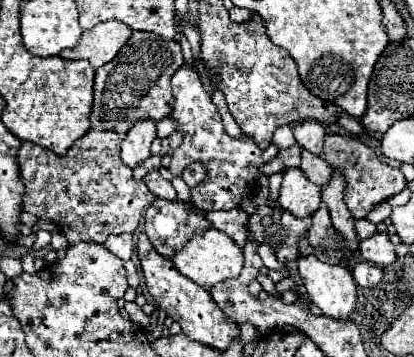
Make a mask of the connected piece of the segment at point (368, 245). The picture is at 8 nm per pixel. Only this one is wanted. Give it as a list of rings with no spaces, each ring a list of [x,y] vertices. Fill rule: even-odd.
[[[377,232],[375,236],[371,236],[363,244],[359,244],[359,252],[367,262],[371,262],[371,264],[375,264],[379,268],[385,268],[385,266],[389,266],[389,264],[393,264],[397,260],[395,246],[381,232]]]

